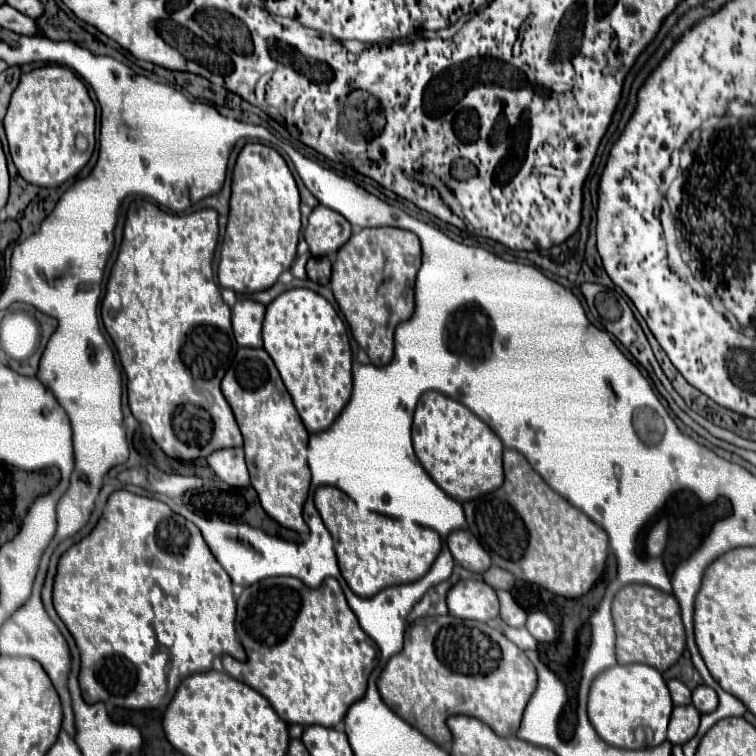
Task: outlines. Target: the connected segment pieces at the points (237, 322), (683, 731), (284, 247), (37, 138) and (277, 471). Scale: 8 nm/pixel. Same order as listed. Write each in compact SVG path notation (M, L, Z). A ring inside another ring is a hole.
M238 299L232 307L232 329L236 343L242 347L262 347L262 319L266 307L252 299Z
M678 705L672 709L668 723L668 741L674 745L686 743L698 731L700 713L692 705Z
M246 143L236 159L232 171L232 195L230 195L230 213L226 235L220 245L220 263L218 263L218 283L236 293L254 293L268 289L276 283L284 269L290 269L296 257L296 245L300 237L300 195L296 181L282 159L282 155L262 143Z
M44 65L24 73L12 93L4 117L10 155L20 177L38 187L58 187L74 177L88 163L94 151L94 119L96 107L86 85L72 69L62 65ZM78 133L82 133L90 145L86 151L78 151L76 155L74 139Z
M238 349L222 379L222 393L242 431L250 485L254 487L262 509L282 527L308 533L302 519L302 505L310 487L310 469L306 465L308 431L304 429L270 355L264 349Z

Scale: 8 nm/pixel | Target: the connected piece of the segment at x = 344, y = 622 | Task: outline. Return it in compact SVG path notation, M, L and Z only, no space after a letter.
M268 577L244 587L236 597L236 635L246 651L246 661L240 663L224 655L222 665L226 673L264 695L282 721L302 727L314 723L324 727L338 725L348 705L364 695L368 675L374 669L374 641L360 629L338 581L330 577L322 581L320 589L310 589L294 577Z

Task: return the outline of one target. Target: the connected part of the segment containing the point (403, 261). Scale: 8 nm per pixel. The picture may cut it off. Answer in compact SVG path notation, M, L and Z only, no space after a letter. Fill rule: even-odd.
M396 227L360 229L352 233L346 245L342 245L332 263L330 287L334 299L346 317L356 343L368 353L370 363L386 365L394 353L394 327L406 321L414 311L414 277L420 265L418 237L410 231ZM398 297L398 307L396 307Z

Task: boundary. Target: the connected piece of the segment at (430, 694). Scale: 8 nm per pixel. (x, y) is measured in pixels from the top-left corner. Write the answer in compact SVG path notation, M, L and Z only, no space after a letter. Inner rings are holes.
M446 615L410 623L402 651L388 659L376 685L382 701L398 717L446 747L452 741L446 727L450 715L476 717L500 737L516 735L522 709L534 693L536 671L524 651L498 629Z

